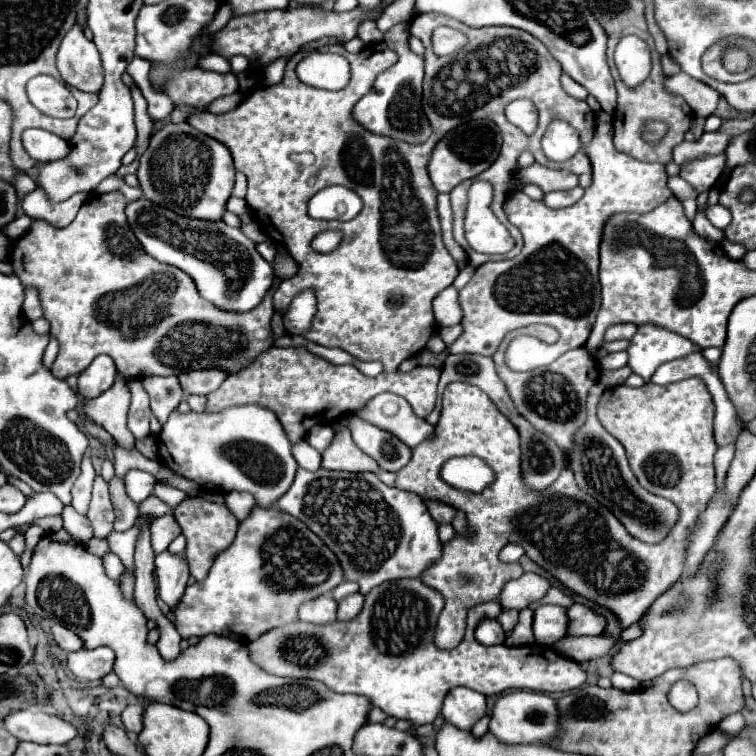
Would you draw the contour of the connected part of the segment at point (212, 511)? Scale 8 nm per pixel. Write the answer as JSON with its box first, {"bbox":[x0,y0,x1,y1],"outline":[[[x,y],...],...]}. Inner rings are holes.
{"bbox":[174,496,238,582],"outline":[[[198,496],[186,498],[182,504],[178,504],[178,508],[174,510],[174,518],[180,524],[182,534],[186,536],[186,560],[190,566],[190,574],[196,582],[202,582],[208,576],[216,556],[232,544],[238,530],[238,520],[224,504],[214,504]]]}

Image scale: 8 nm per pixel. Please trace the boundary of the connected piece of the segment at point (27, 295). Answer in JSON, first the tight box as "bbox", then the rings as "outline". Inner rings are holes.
{"bbox":[24,288,42,322],"outline":[[[34,288],[24,290],[24,316],[32,322],[42,316],[42,304],[38,298],[38,292]]]}

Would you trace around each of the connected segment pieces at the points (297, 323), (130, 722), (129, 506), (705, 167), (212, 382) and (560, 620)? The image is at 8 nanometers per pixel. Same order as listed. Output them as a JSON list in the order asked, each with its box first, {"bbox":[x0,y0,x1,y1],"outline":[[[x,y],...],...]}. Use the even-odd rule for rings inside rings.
[{"bbox":[284,288,316,334],"outline":[[[306,288],[306,292],[302,290],[300,294],[296,294],[288,310],[284,312],[286,330],[290,334],[304,334],[310,328],[314,308],[316,308],[316,294],[312,292],[312,288]]]},{"bbox":[122,706,144,734],"outline":[[[128,706],[122,712],[122,722],[124,722],[124,728],[128,732],[138,734],[142,730],[142,712],[144,712],[144,706]]]},{"bbox":[110,476,138,532],"outline":[[[116,476],[110,482],[110,500],[114,506],[114,514],[116,514],[114,530],[118,530],[118,532],[128,530],[134,524],[134,520],[138,518],[138,510],[136,510],[136,504],[126,496],[124,482]]]},{"bbox":[680,152,726,194],"outline":[[[720,152],[716,156],[696,158],[680,166],[680,178],[684,178],[698,194],[708,192],[722,176],[724,166],[726,166],[726,152]]]},{"bbox":[180,368,228,394],"outline":[[[202,368],[180,374],[180,384],[186,394],[210,394],[226,380],[226,376],[228,372],[224,372],[222,368]]]},{"bbox":[534,606,568,646],"outline":[[[540,606],[534,610],[534,636],[536,644],[550,646],[568,634],[568,608]]]}]

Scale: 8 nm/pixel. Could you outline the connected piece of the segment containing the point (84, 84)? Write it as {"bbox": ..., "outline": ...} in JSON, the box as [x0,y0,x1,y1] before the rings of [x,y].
{"bbox":[58,24,104,92],"outline":[[[74,24],[60,44],[58,70],[68,86],[84,92],[100,92],[102,88],[104,74],[100,56],[92,40],[82,34],[80,24]]]}

